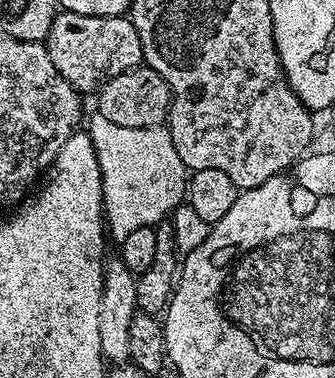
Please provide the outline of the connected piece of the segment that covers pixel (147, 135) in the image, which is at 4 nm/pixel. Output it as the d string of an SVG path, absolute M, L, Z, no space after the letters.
M95 112L89 133L103 177L105 226L116 243L137 228L158 226L178 209L188 193L189 171L177 156L166 128L121 128L121 124L113 124Z

